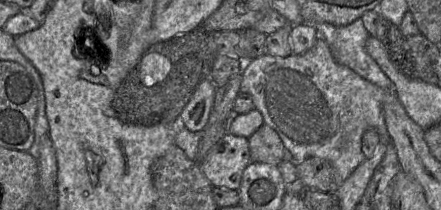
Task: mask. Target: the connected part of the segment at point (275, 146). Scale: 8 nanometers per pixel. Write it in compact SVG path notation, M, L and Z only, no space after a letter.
M263 124L248 141L252 162L279 166L283 161L285 146L277 132L270 126Z

